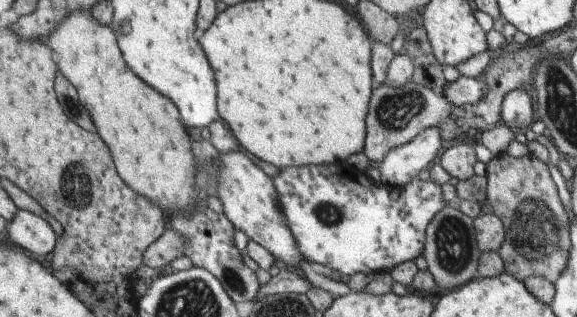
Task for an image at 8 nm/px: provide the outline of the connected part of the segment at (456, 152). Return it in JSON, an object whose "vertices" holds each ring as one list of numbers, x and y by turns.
{"vertices":[[463,142,458,146,448,148,439,159,442,168,459,181,475,176,474,164,476,161,478,158,476,158,474,143,472,142]]}

